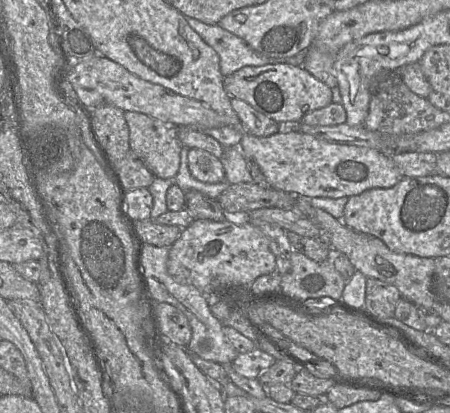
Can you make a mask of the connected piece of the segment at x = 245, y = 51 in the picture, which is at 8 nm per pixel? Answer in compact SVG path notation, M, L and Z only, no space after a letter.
M185 16L185 18L202 39L218 53L220 70L224 77L244 66L260 66L274 62L288 62L303 66L308 49L286 61L274 61L257 53L244 39L218 24L206 24L190 16Z

